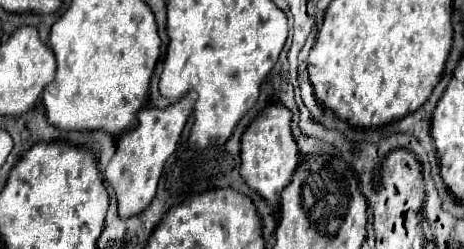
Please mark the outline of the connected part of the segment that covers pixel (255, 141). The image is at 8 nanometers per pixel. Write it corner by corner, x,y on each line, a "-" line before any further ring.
275,103
269,105
243,133
241,139
241,175
249,187
253,187
267,203
279,205
281,189
289,185
293,171
299,163
299,149
291,135
291,113
287,107

